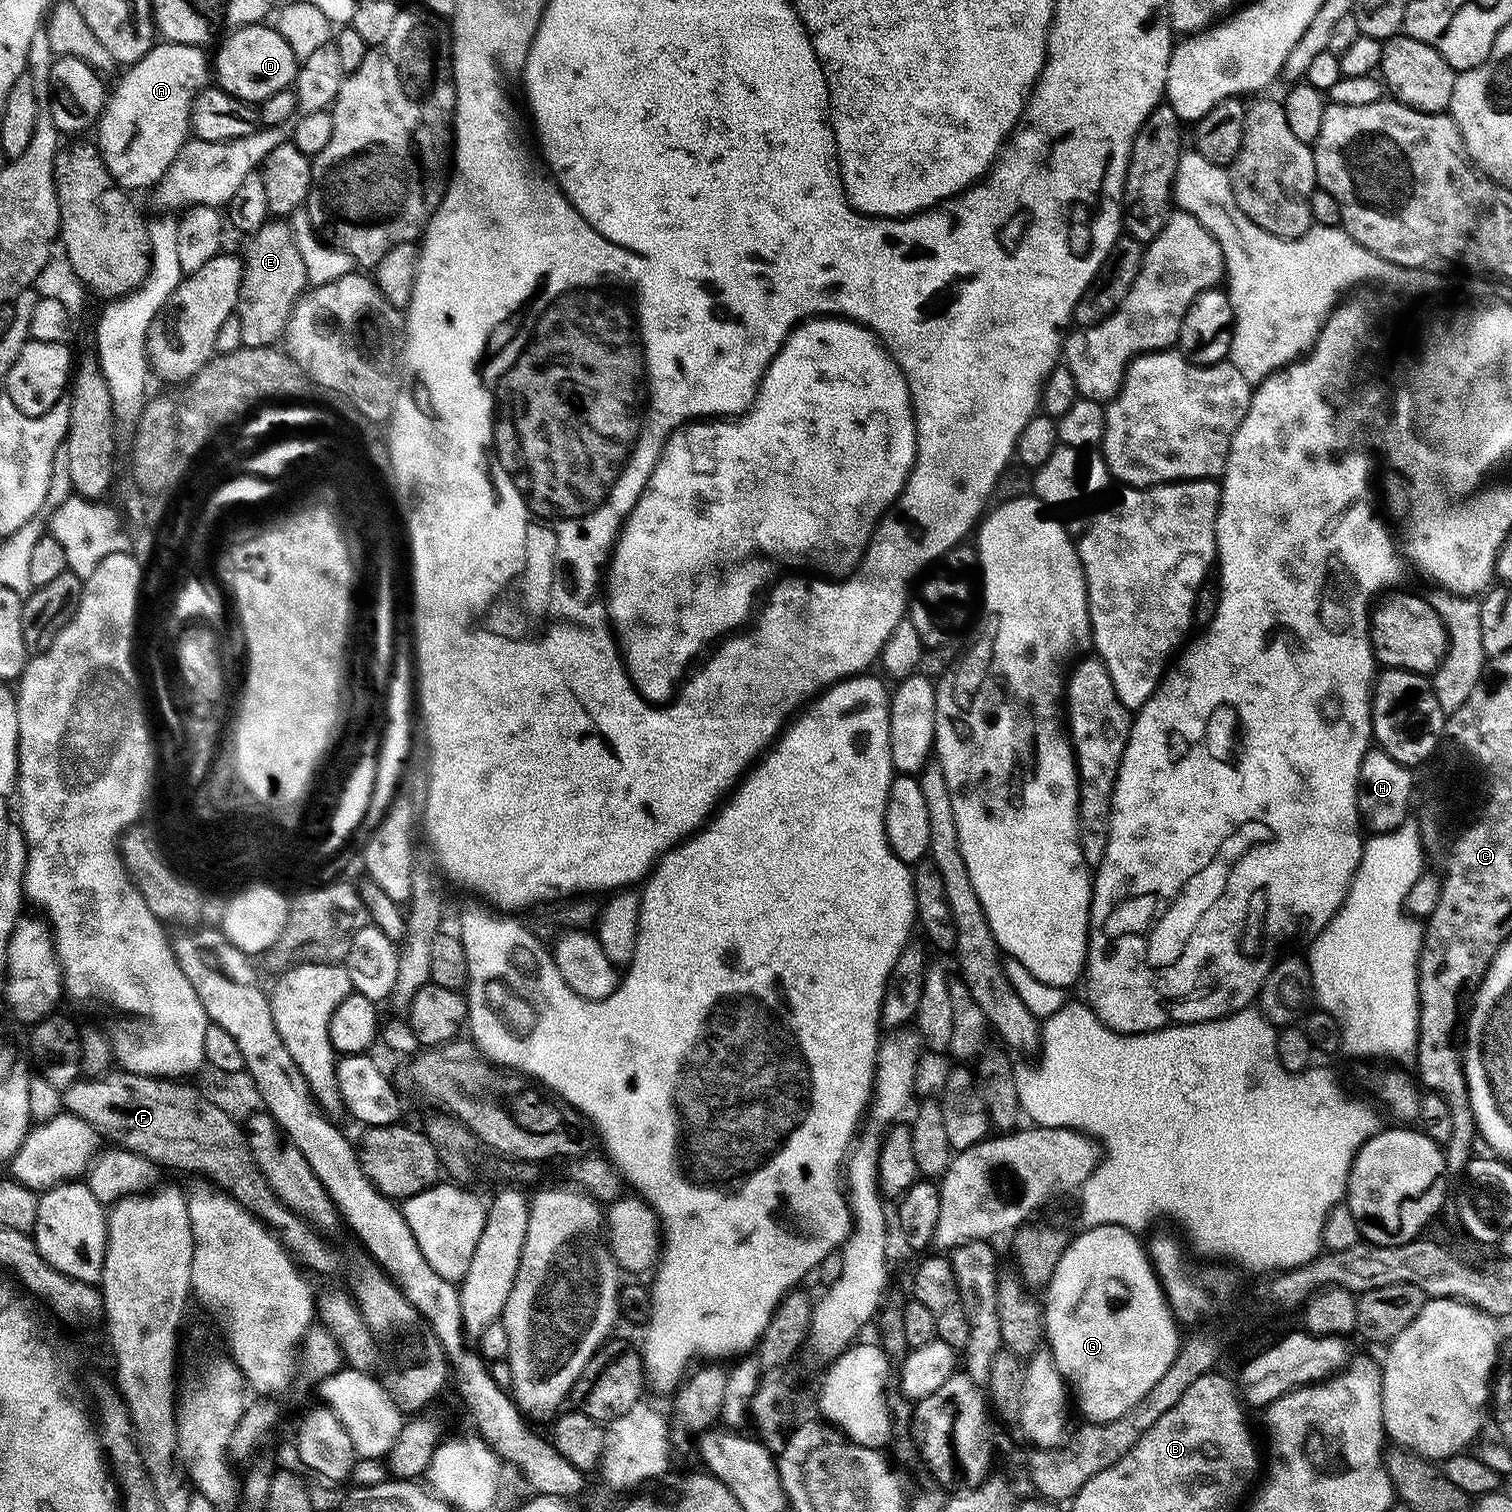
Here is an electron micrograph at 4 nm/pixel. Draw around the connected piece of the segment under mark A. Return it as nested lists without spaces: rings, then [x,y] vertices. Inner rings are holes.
[[[156,42],[141,60],[123,69],[124,77],[105,99],[104,111],[94,128],[94,132],[97,132],[94,140],[100,149],[100,156],[108,167],[108,173],[121,188],[133,190],[148,188],[151,184],[152,187],[159,185],[166,170],[189,139],[192,99],[210,80],[210,60],[207,55],[204,57],[204,51],[203,47],[195,44]]]

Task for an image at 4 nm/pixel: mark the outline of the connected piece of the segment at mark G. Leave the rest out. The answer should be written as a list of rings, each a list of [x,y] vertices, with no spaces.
[[[1113,1224],[1084,1228],[1071,1237],[1046,1287],[1048,1304],[1043,1305],[1046,1338],[1054,1344],[1052,1353],[1074,1393],[1075,1407],[1076,1404],[1080,1407],[1089,1424],[1114,1422],[1114,1418],[1122,1418],[1122,1414],[1138,1406],[1180,1353],[1181,1325],[1166,1289],[1156,1276],[1147,1247],[1140,1240],[1129,1228]]]

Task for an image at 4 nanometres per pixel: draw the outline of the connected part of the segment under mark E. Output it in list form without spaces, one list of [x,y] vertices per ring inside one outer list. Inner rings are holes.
[[[269,222],[247,237],[248,245],[242,251],[244,277],[240,282],[240,297],[234,315],[242,322],[242,345],[245,348],[270,348],[281,343],[288,328],[292,307],[309,287],[306,262],[298,254],[298,246],[292,241],[292,230],[287,223]]]

